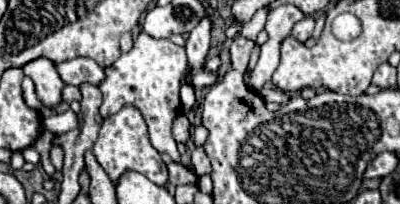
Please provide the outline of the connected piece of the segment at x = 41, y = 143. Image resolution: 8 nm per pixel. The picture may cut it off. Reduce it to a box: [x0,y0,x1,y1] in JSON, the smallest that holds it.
[33,125,55,175]

